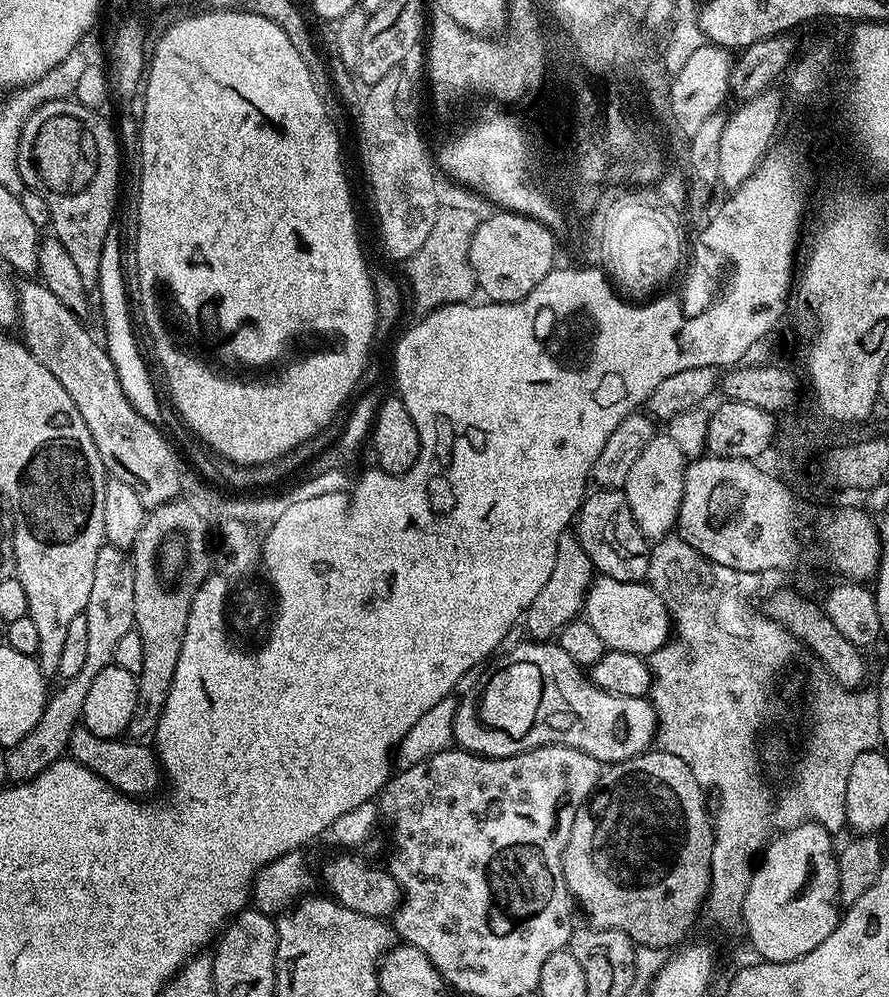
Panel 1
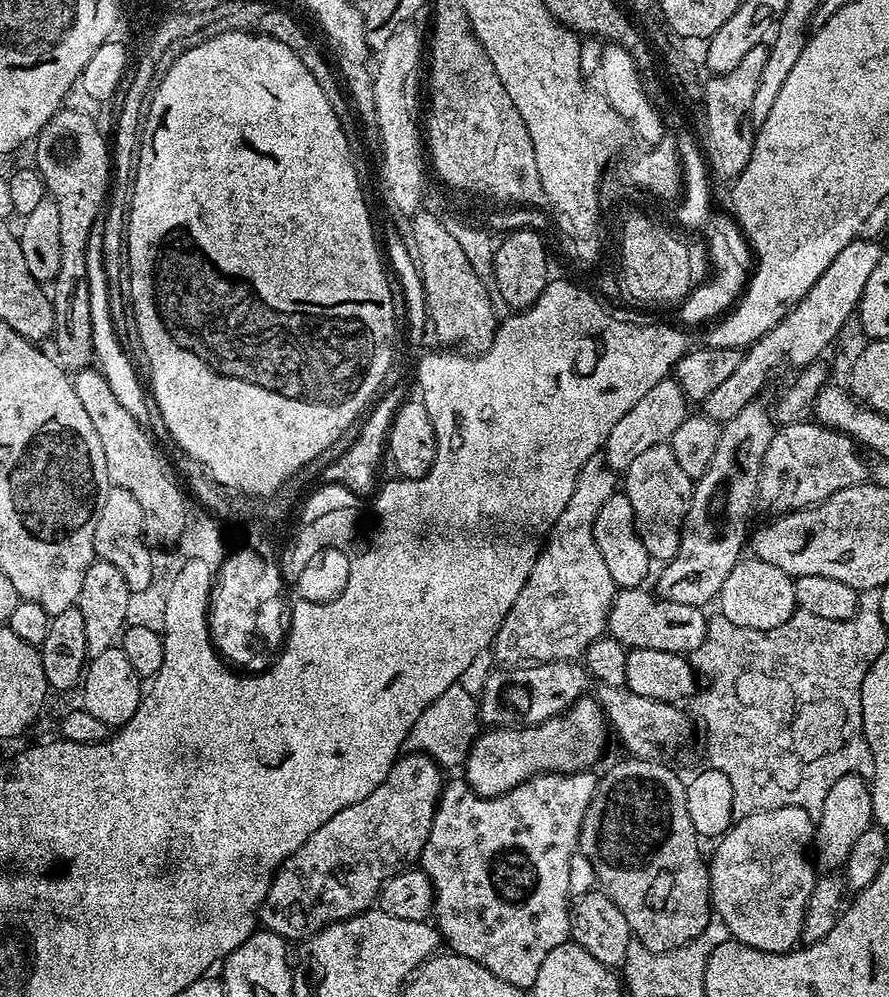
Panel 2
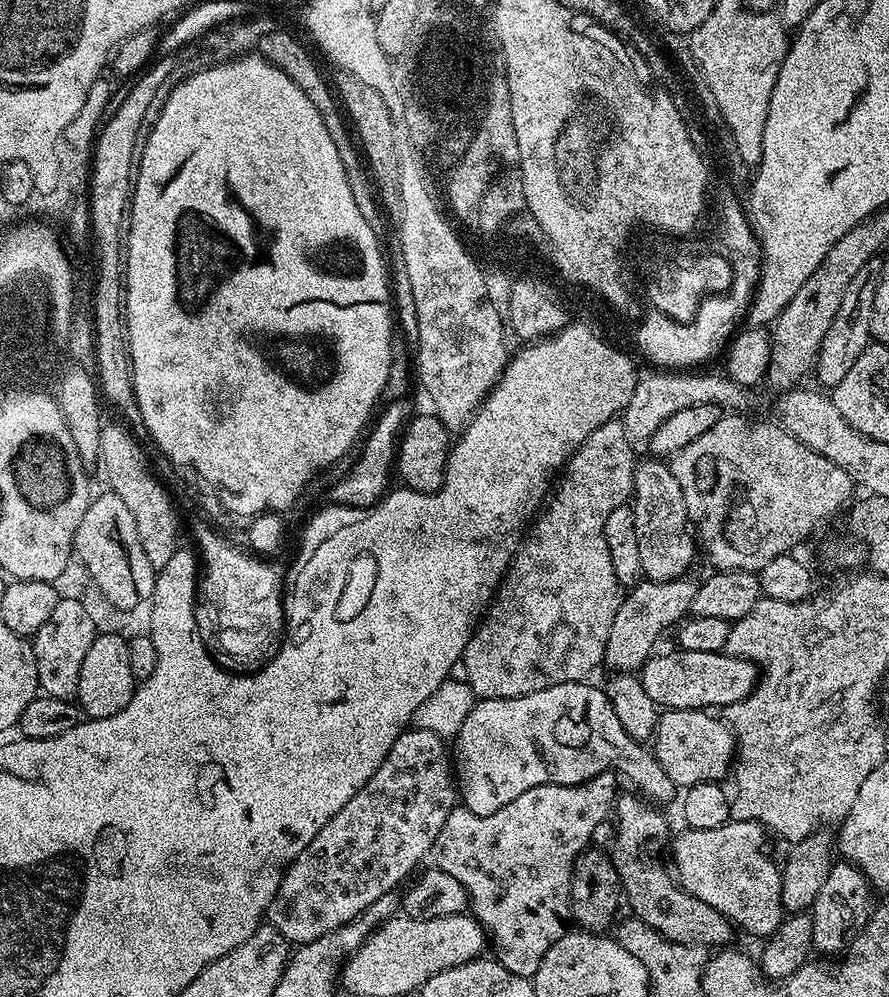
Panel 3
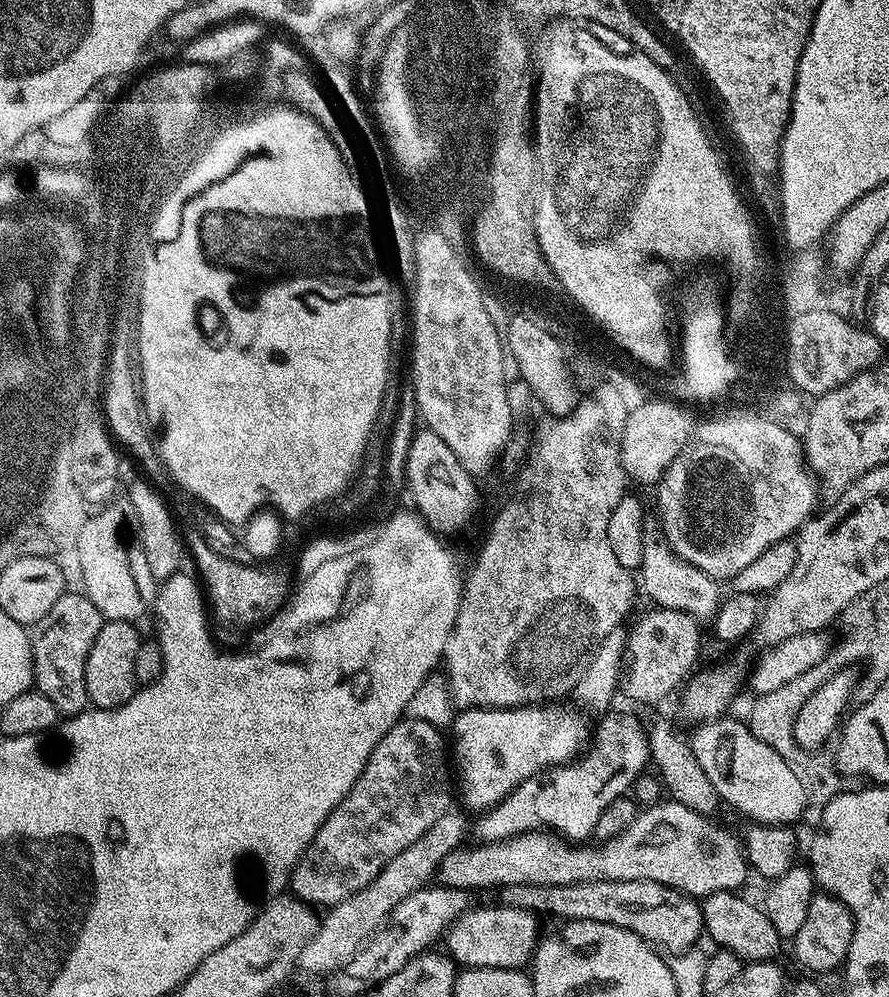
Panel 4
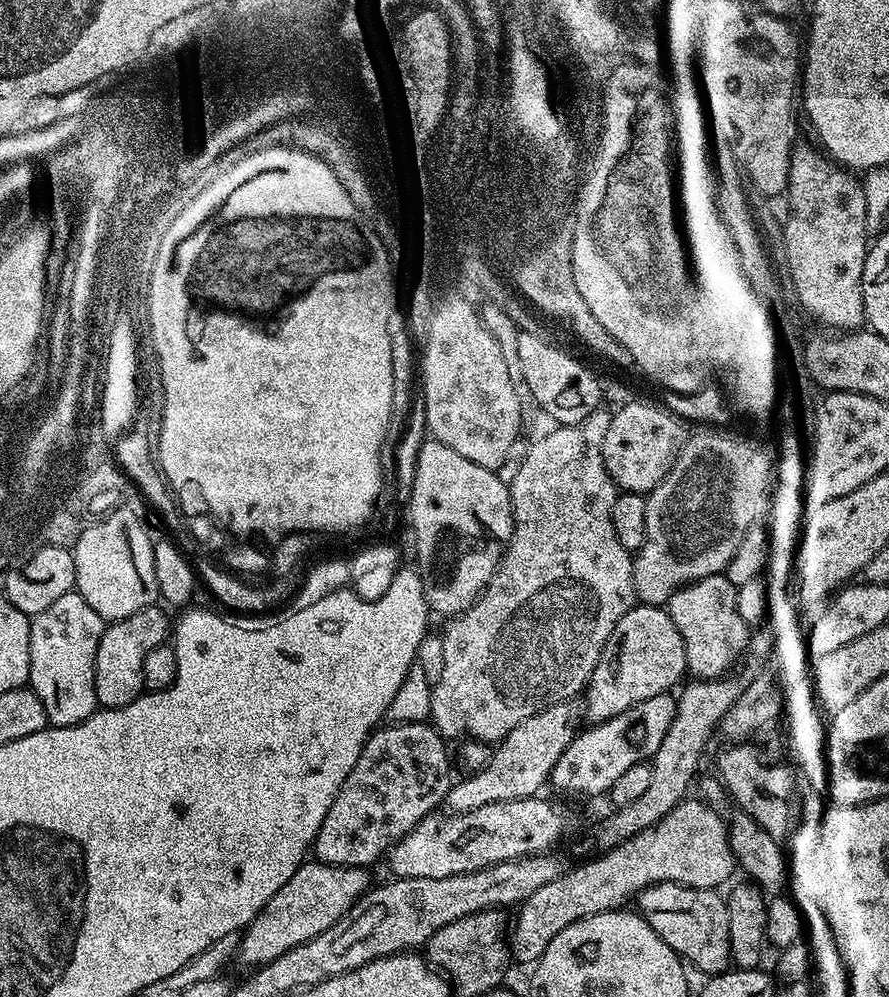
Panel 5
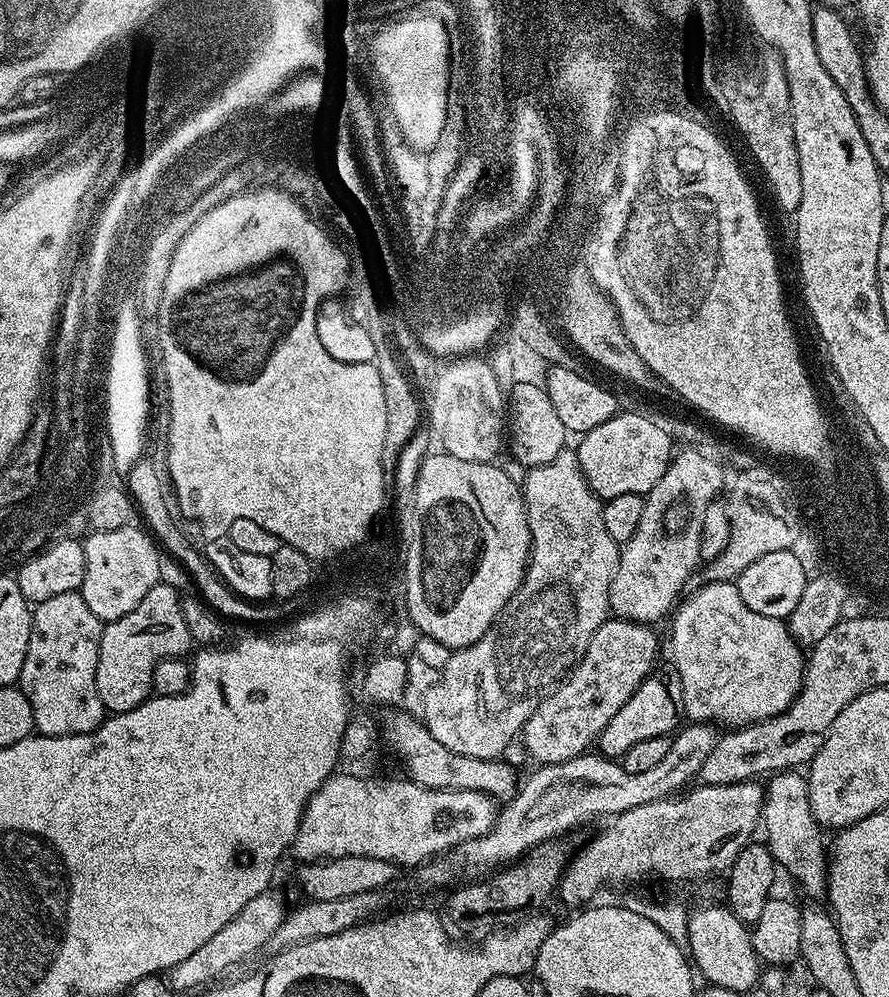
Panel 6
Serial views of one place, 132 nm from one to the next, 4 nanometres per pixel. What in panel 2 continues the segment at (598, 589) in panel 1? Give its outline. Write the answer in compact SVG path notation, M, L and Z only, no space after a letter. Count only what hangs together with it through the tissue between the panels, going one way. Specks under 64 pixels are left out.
M643 587L621 588L616 593L612 609L608 615L607 635L613 636L618 642L622 642L624 647L631 650L641 648L642 650L662 650L690 654L702 646L702 642L708 636L709 617L704 616L705 609L698 605L686 606L683 602L670 602L657 598L651 591Z

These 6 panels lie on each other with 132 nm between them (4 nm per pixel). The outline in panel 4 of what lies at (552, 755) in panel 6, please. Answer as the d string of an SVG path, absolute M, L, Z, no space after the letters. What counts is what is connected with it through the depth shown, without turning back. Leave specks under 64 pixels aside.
M659 606L651 609L626 636L626 655L622 669L622 692L640 704L652 704L685 683L698 660L700 652L699 621L682 610Z

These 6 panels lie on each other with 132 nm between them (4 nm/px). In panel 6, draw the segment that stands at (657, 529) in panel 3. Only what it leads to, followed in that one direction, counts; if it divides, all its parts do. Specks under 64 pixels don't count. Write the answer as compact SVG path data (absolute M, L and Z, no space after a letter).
M708 582L705 588L698 589L686 600L671 617L670 663L678 670L678 678L682 678L683 715L692 722L707 722L713 726L725 724L725 729L735 730L759 720L769 720L790 707L804 684L806 652L792 636L789 625L778 618L766 618L766 614L750 610L732 582Z

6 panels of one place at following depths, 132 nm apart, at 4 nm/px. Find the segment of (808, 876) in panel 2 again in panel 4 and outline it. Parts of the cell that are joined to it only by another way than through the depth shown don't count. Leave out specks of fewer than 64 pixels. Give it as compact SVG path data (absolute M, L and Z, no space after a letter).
M671 798L661 799L659 802L647 805L637 811L634 822L626 826L614 838L603 842L567 842L561 837L546 830L523 832L511 836L509 840L494 840L480 842L477 848L461 846L456 851L446 854L440 863L438 880L445 888L493 888L499 889L506 884L552 884L566 886L567 884L589 884L595 880L621 880L634 882L635 880L649 880L665 884L670 888L677 888L688 897L703 898L715 892L736 892L744 884L744 879L750 875L750 865L745 859L745 851L741 841L736 840L724 828L719 828L703 812L695 812L682 802Z

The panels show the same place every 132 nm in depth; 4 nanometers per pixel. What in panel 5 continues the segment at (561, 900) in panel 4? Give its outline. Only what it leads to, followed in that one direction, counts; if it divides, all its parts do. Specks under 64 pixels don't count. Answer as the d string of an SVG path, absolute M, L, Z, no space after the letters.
M662 882L651 884L642 889L635 897L639 915L644 923L652 928L656 935L670 951L675 952L685 963L690 962L694 967L712 976L722 972L728 964L728 950L725 941L712 936L714 914L709 904L701 897L697 889L688 888L684 884Z

